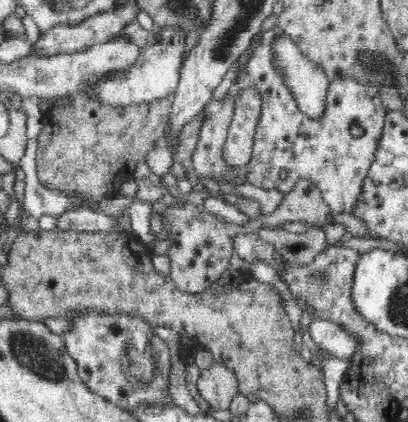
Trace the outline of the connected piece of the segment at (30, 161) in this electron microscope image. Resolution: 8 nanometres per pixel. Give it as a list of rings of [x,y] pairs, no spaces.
[[[39,136],[27,140],[25,156],[19,161],[19,169],[25,173],[24,200],[21,206],[26,215],[36,219],[41,216],[60,218],[68,212],[80,212],[88,209],[94,201],[84,199],[82,196],[66,195],[63,191],[47,190],[37,178],[36,150],[38,150]]]

